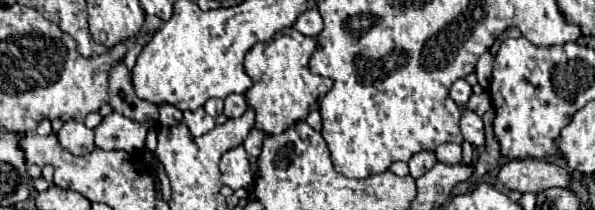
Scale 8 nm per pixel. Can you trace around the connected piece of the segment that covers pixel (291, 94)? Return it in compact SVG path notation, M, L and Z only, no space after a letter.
M296 29L280 31L272 41L256 43L244 59L244 69L252 77L254 87L246 91L246 101L256 109L254 127L268 133L280 135L290 125L304 121L312 109L320 103L320 99L332 89L334 81L330 77L310 73L310 57L318 49L316 37L306 37Z

